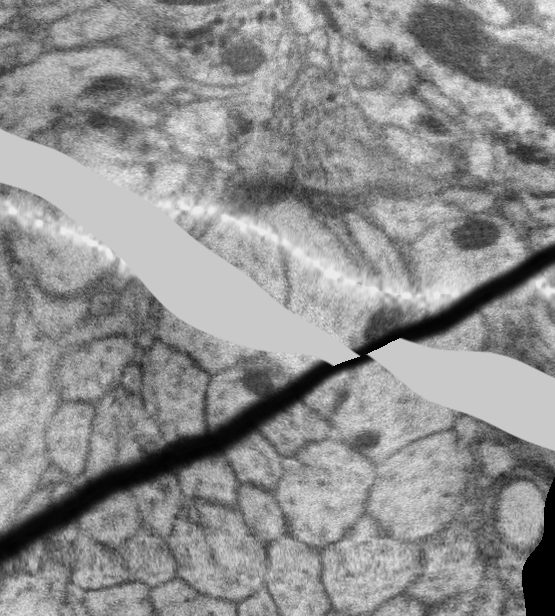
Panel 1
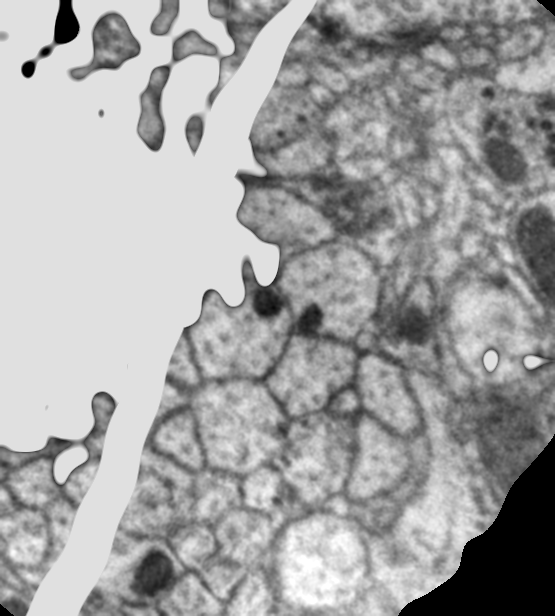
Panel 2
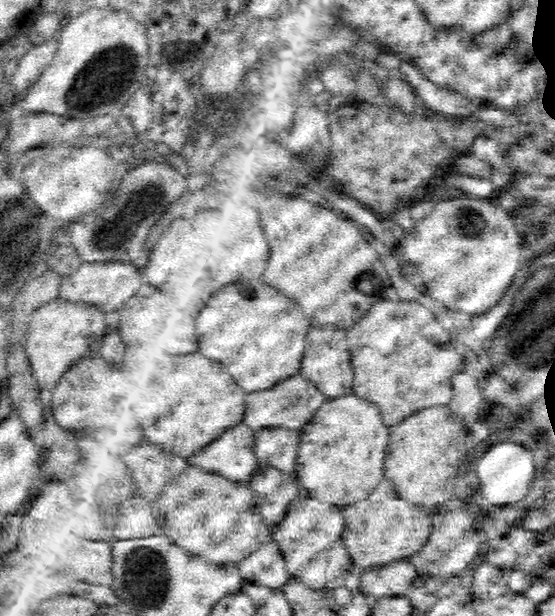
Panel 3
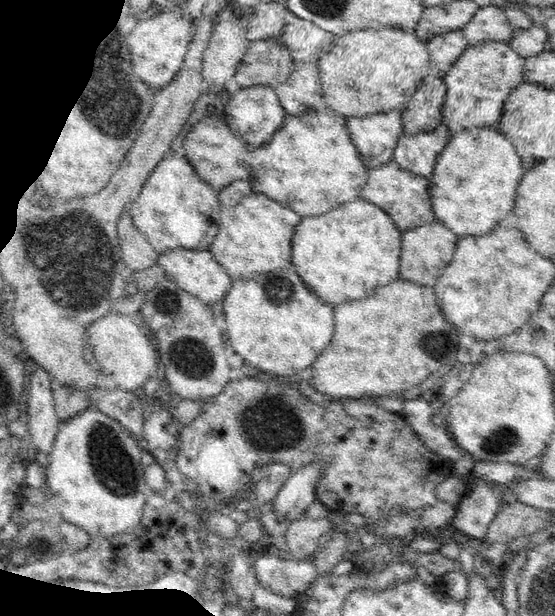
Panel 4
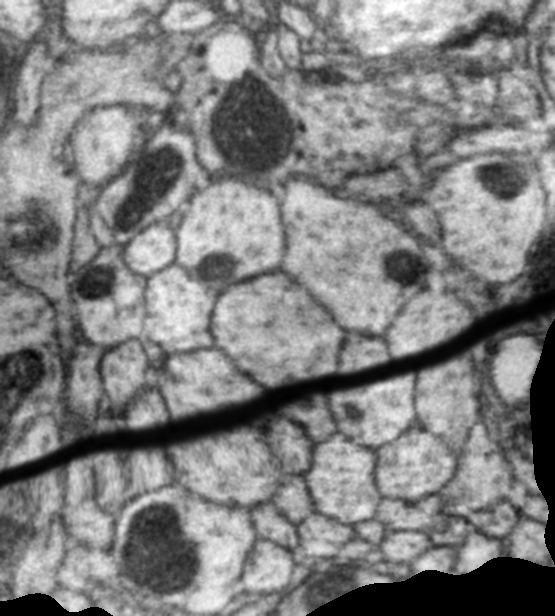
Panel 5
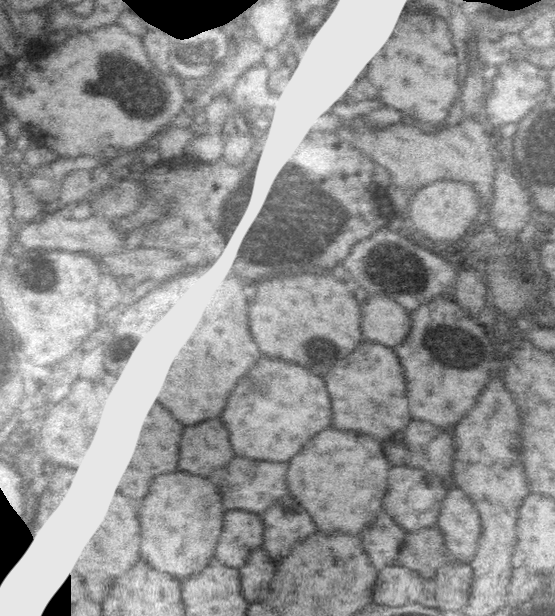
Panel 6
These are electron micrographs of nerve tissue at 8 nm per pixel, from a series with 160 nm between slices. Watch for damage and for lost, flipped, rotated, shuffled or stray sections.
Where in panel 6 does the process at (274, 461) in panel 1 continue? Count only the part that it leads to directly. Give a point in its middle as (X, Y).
(241, 533)

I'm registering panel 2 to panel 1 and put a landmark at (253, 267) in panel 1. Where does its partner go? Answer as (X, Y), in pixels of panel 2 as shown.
(326, 283)

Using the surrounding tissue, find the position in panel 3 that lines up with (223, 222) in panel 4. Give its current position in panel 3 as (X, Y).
(122, 336)

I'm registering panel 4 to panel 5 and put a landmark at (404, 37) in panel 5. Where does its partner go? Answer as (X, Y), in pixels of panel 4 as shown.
(394, 559)

